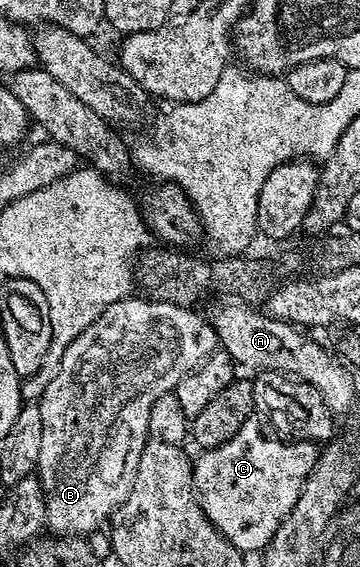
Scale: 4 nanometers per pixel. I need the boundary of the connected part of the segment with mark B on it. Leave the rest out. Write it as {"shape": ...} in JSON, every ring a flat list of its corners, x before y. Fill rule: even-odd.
{"shape":[[126,298,124,300,114,300,67,350,61,359,59,370,55,378,45,387,45,392,41,395,39,407,43,418,43,443,39,449,39,462,35,475,41,481,41,489,45,492,45,524,50,528,52,535,57,538,68,538,70,536,88,537,88,532,93,532,101,523,103,525,110,519,113,512,125,501,128,492,131,490,132,480,135,478,136,467,139,466,140,455,143,454,145,445,150,439,149,419,151,418,151,406,155,406,158,398,163,398,163,394,174,391,177,384,187,374,191,374,201,363,211,355,218,347,217,332,212,323,205,320,192,307,173,305,169,301,155,301,146,298]]}

